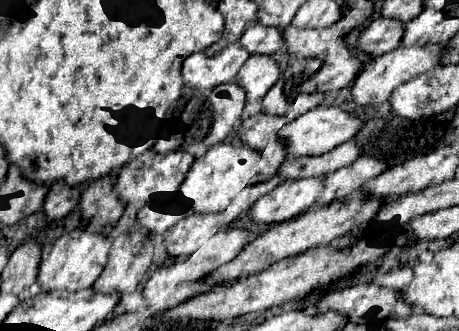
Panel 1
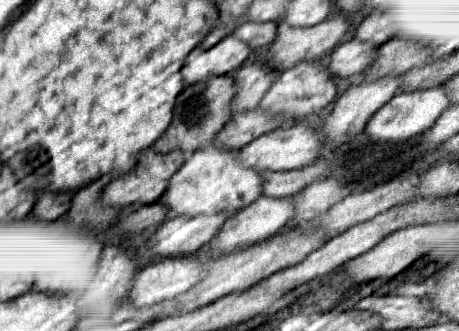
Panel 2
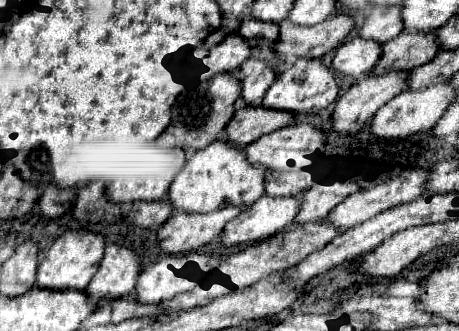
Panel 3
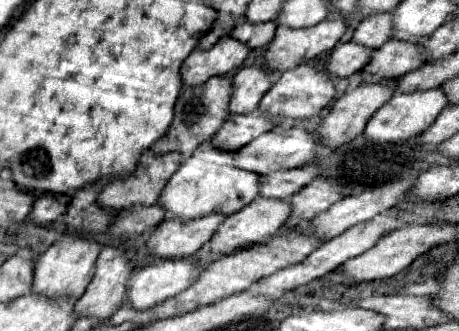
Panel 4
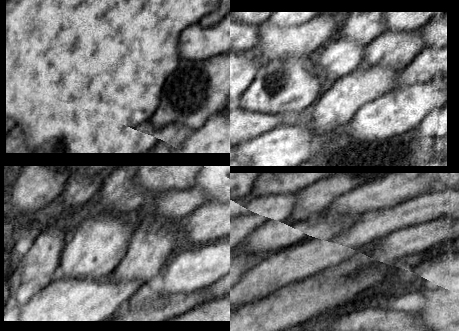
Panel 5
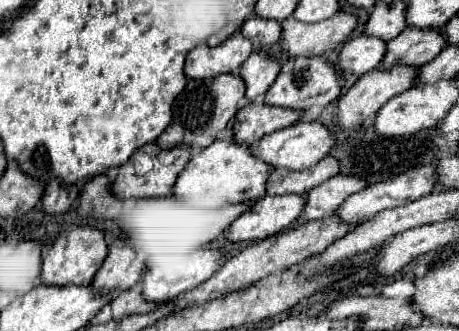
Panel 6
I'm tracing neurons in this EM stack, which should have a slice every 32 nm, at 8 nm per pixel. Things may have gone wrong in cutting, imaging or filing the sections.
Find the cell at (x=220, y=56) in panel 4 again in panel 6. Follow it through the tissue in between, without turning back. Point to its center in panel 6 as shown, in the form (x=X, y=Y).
(x=204, y=63)

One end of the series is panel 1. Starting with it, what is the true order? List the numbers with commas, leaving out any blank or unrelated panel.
1, 5, 6, 3, 2, 4

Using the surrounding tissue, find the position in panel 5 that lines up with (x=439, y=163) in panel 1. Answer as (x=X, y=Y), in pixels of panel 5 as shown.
(x=417, y=177)

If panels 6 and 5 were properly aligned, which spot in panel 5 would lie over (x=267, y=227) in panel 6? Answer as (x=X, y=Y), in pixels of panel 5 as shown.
(x=281, y=240)

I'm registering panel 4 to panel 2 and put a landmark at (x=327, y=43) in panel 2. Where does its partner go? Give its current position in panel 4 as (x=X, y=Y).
(x=327, y=43)

